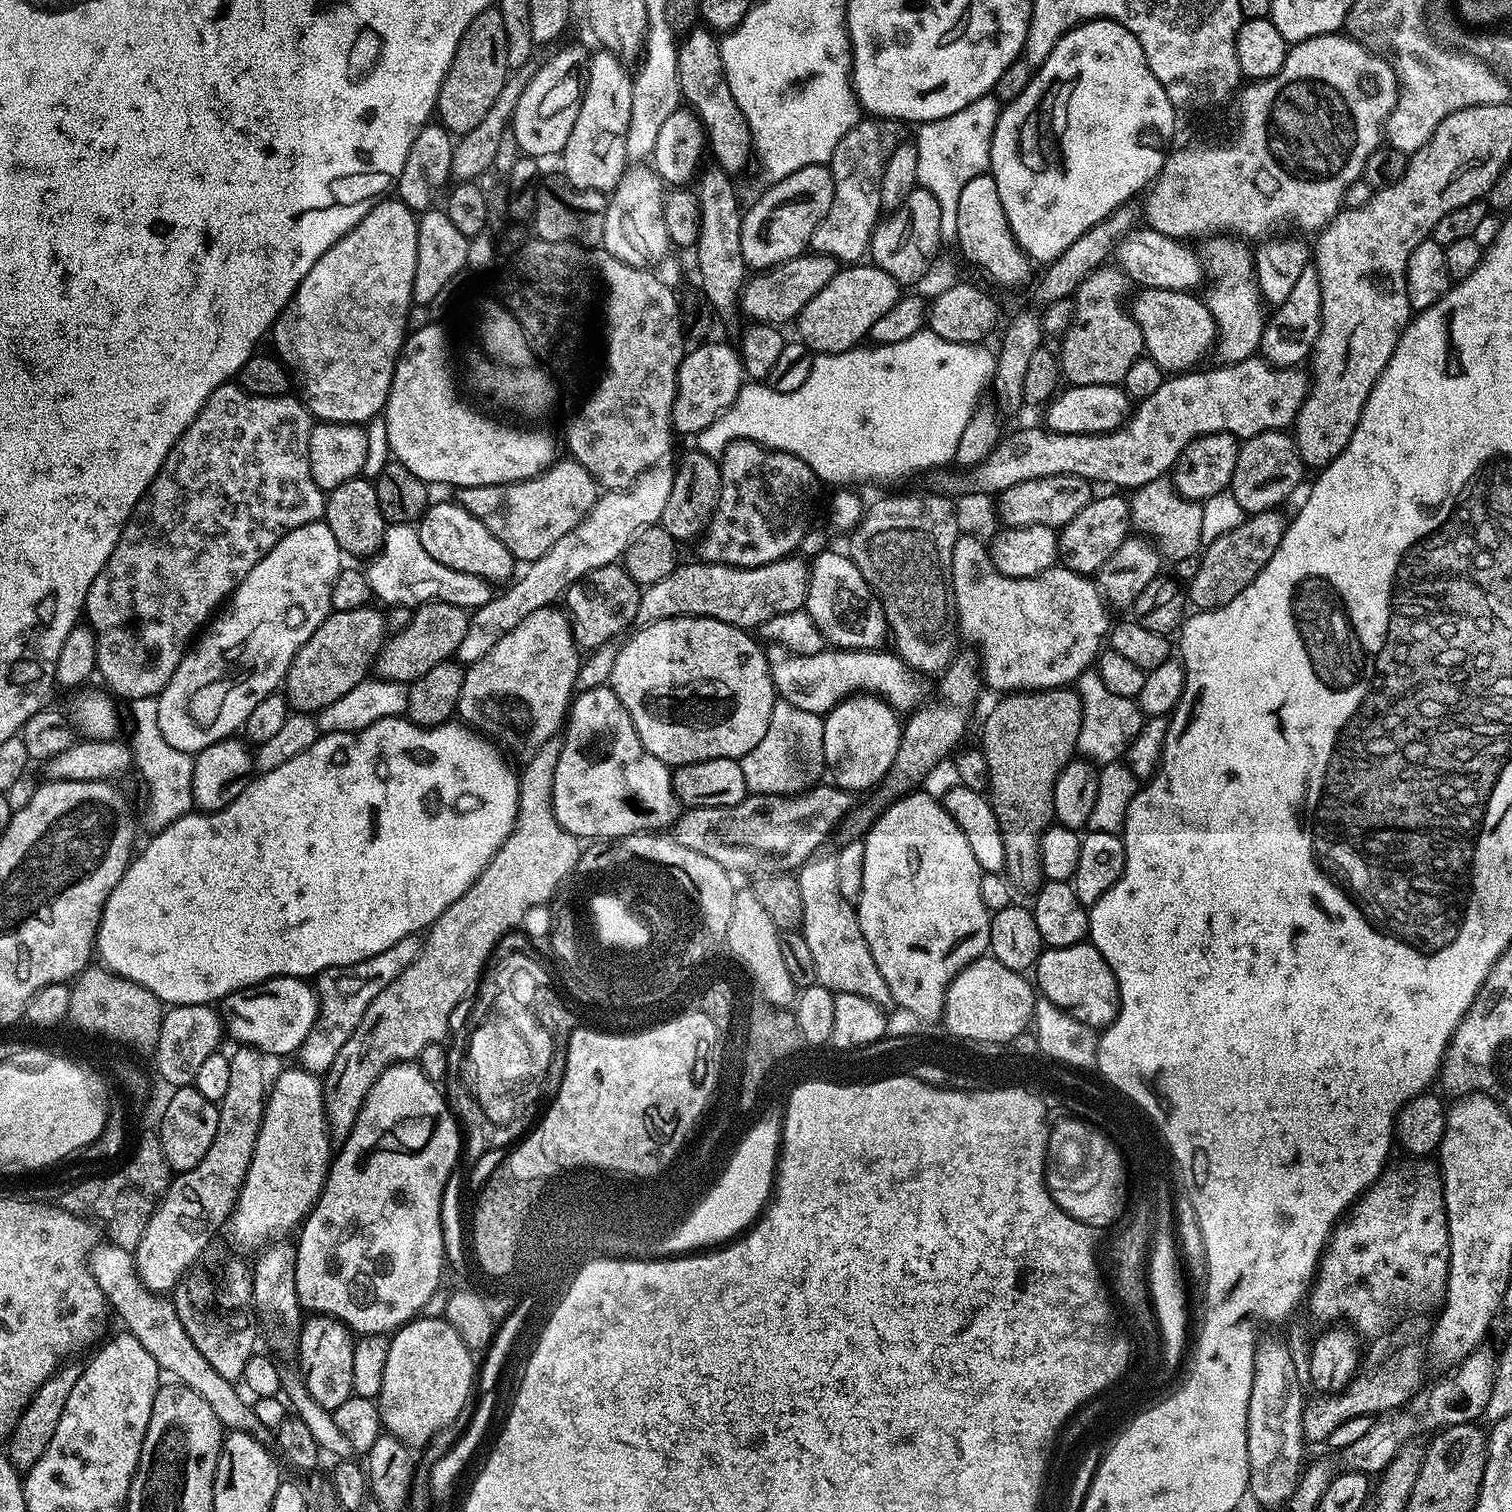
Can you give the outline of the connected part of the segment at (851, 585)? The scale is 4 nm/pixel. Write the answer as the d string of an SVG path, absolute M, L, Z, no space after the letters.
M820 552L816 557L811 557L810 586L804 608L816 623L816 628L823 633L825 641L836 648L880 650L889 639L888 615L884 613L881 597L866 582L851 555Z

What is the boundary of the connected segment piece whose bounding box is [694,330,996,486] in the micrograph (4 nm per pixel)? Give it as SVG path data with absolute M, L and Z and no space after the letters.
M922 330L903 342L894 342L893 344L876 344L872 348L857 346L850 352L830 352L820 354L812 361L810 378L806 378L803 386L798 386L798 390L789 392L779 392L768 387L764 382L746 382L740 387L738 398L712 422L706 430L696 433L694 437L695 447L699 451L713 458L723 457L724 453L732 447L738 440L752 440L756 444L763 444L765 448L774 448L777 452L789 452L792 456L802 458L810 470L814 470L817 481L832 486L852 486L855 480L904 480L907 476L912 476L915 472L924 472L927 468L931 470L940 470L945 466L951 465L956 459L958 442L962 442L962 430L966 430L966 424L975 414L978 405L981 403L980 395L991 385L992 376L996 372L994 363L993 349L984 347L983 343L978 344L959 344L958 342L946 342L946 338L938 338L938 334Z

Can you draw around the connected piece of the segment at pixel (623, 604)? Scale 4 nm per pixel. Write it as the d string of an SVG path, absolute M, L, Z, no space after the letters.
M620 562L590 570L590 574L569 586L563 594L562 604L572 622L577 645L584 650L593 650L613 643L617 639L615 636L623 637L636 624L641 591L641 585L626 574Z

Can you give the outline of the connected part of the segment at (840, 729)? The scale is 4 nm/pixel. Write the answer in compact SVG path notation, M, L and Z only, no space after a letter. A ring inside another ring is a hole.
M853 694L824 716L823 763L832 771L837 788L853 794L875 789L892 769L898 754L902 720L896 709L871 694ZM868 788L868 789L867 789Z

